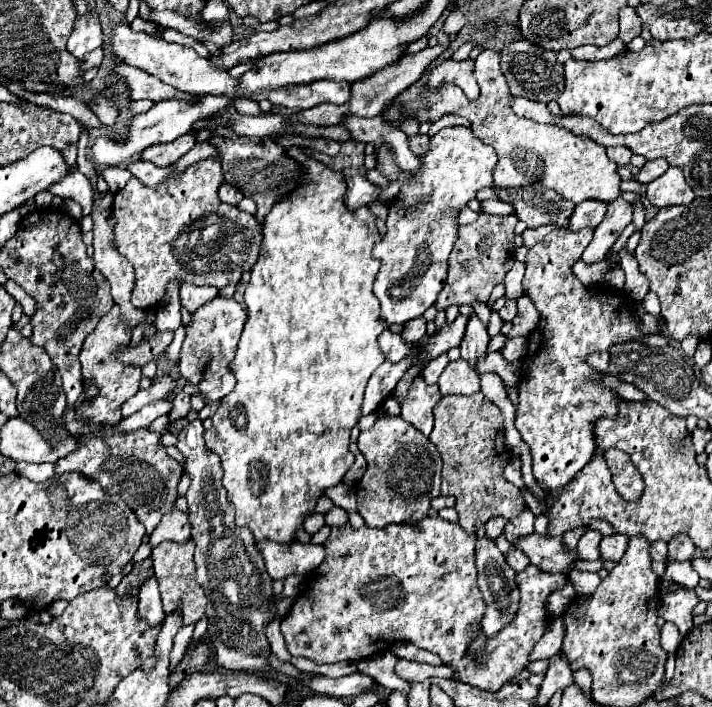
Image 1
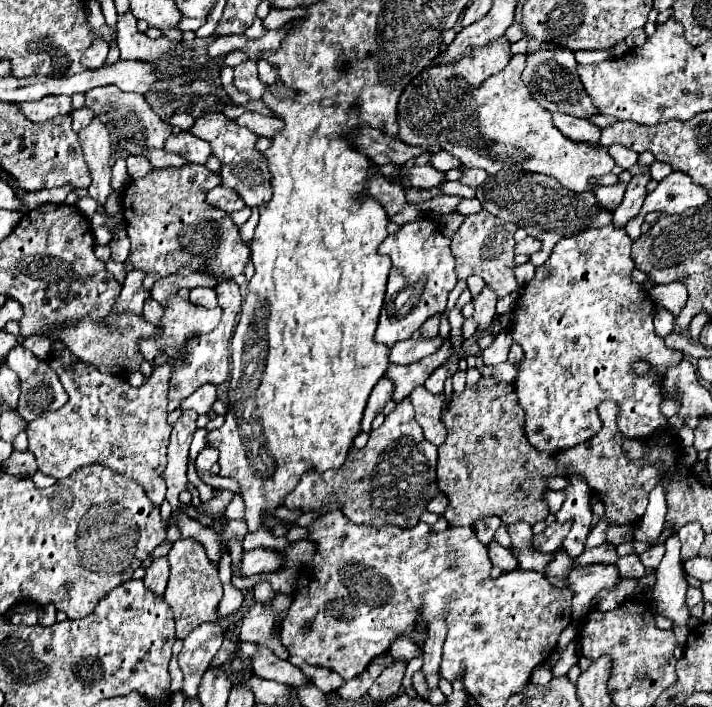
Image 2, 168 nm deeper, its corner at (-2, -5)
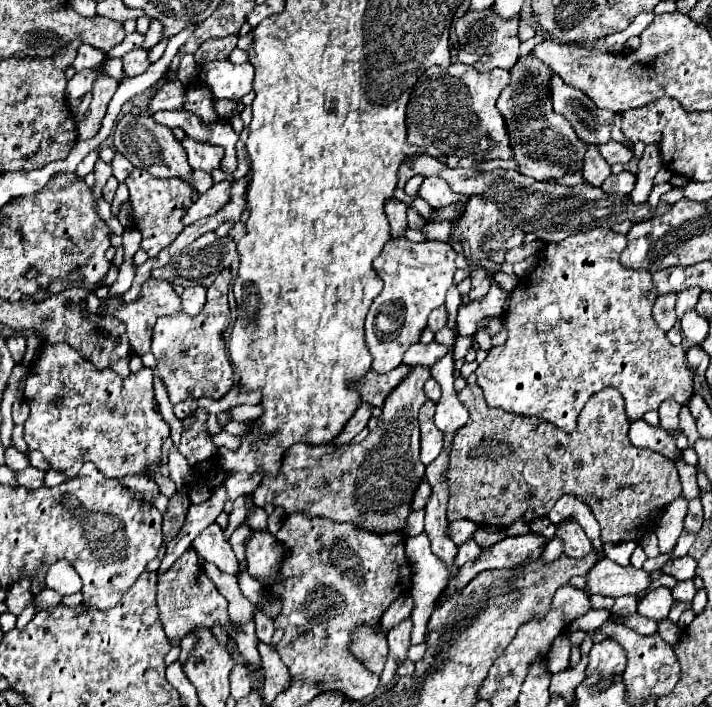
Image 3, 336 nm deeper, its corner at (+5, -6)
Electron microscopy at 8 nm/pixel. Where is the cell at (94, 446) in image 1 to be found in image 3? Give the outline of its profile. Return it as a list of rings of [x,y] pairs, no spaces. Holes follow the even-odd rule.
[[[44,343],[40,359],[28,373],[24,395],[32,399],[30,417],[24,423],[24,441],[28,449],[44,455],[50,469],[72,477],[84,461],[92,461],[106,477],[144,475],[154,479],[170,427],[156,409],[154,371],[150,367],[122,379],[112,369],[98,371],[68,343]],[[50,397],[62,397],[68,413],[62,415],[58,407],[50,405]]]

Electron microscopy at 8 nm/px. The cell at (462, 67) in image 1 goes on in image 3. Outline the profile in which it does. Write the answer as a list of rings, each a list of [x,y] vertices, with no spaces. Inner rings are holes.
[[[492,9],[486,11],[468,11],[462,19],[456,23],[456,35],[458,43],[466,53],[478,53],[488,55],[492,67],[510,69],[512,63],[518,61],[518,15],[512,19],[496,19],[492,15]]]

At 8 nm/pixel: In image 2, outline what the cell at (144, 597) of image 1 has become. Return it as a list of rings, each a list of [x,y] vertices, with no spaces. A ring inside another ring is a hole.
[[[163,556],[163,558],[153,560],[153,564],[147,568],[147,574],[143,580],[145,580],[147,588],[151,588],[157,596],[163,596],[167,578],[169,578],[169,562],[167,562],[167,556]]]

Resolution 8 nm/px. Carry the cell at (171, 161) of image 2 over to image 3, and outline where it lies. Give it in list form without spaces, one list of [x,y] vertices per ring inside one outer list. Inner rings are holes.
[[[192,169],[192,175],[196,175],[194,185],[196,185],[198,193],[204,193],[204,191],[208,191],[208,189],[214,185],[210,173],[204,173],[204,171],[196,171],[196,169]]]

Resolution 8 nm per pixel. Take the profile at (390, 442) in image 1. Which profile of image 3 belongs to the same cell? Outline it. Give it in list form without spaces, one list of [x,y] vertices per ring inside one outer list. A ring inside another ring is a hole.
[[[416,367],[392,395],[388,395],[382,415],[378,419],[378,427],[370,431],[370,435],[354,445],[324,445],[324,447],[312,447],[312,445],[296,445],[288,455],[284,455],[284,467],[280,469],[280,475],[274,475],[272,479],[264,479],[264,483],[252,493],[254,503],[258,507],[264,507],[266,503],[274,503],[276,507],[282,507],[284,513],[292,515],[296,511],[316,517],[324,515],[332,521],[348,521],[360,529],[372,531],[372,533],[388,533],[388,531],[402,531],[406,517],[412,511],[412,499],[418,489],[418,485],[424,479],[424,463],[420,461],[420,431],[418,431],[418,409],[420,403],[424,403],[424,383],[430,379],[428,367]]]

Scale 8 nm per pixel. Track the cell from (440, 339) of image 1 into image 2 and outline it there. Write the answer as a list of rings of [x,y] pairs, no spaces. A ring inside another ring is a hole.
[[[445,340],[445,344],[435,354],[431,354],[415,364],[407,364],[407,366],[389,364],[385,370],[385,378],[389,378],[393,382],[391,400],[401,402],[403,398],[407,398],[411,394],[411,390],[415,390],[415,386],[425,384],[425,380],[435,372],[435,368],[443,366],[449,356],[451,356],[451,342]]]

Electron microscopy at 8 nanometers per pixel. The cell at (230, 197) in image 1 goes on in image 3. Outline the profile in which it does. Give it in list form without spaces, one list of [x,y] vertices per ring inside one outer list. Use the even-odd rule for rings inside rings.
[[[222,181],[222,183],[214,183],[206,193],[200,193],[198,199],[192,203],[192,207],[186,211],[184,223],[192,225],[202,217],[210,217],[216,211],[220,211],[228,203],[230,187],[232,187],[232,181]]]

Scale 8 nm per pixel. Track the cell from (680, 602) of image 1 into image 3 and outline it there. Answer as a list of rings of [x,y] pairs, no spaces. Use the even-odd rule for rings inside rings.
[[[682,581],[678,583],[674,589],[672,589],[672,595],[676,601],[682,601],[682,603],[690,603],[692,597],[696,595],[696,589],[694,589],[694,583],[692,581]]]

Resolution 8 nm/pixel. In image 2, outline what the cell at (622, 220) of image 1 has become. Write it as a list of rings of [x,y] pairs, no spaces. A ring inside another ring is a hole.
[[[641,174],[641,176],[633,176],[631,182],[627,184],[627,192],[623,202],[615,208],[613,212],[613,224],[623,228],[631,218],[635,218],[643,206],[643,200],[647,196],[647,184],[649,184],[651,176],[649,174]]]

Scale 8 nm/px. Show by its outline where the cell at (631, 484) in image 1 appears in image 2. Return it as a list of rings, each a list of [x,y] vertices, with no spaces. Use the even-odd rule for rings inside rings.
[[[481,376],[477,386],[467,386],[463,394],[455,394],[451,410],[441,416],[449,436],[445,444],[439,446],[437,460],[437,486],[449,498],[447,514],[443,514],[447,522],[451,522],[451,526],[471,526],[477,518],[491,514],[499,516],[505,526],[515,522],[533,525],[549,513],[545,502],[549,488],[545,478],[579,474],[593,492],[603,496],[605,504],[605,518],[589,532],[585,548],[605,544],[609,526],[635,526],[647,508],[649,492],[659,482],[659,470],[647,466],[647,462],[631,462],[627,454],[623,454],[621,444],[625,438],[615,424],[619,416],[615,402],[603,402],[599,416],[603,430],[599,430],[595,438],[571,450],[559,450],[559,454],[539,454],[527,442],[525,414],[511,384]]]

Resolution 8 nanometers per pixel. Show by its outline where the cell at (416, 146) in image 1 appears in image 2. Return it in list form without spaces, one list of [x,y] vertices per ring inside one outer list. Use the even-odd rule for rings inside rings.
[[[441,150],[441,152],[437,152],[437,154],[433,154],[433,156],[431,156],[431,166],[435,166],[437,170],[447,172],[447,170],[459,168],[459,166],[461,166],[461,160],[459,160],[459,158],[455,158],[455,156],[451,156],[449,152]]]

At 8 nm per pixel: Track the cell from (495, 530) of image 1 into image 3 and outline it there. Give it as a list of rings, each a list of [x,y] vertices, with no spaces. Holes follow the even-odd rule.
[[[458,519],[458,521],[452,521],[450,523],[448,535],[450,535],[450,539],[456,545],[462,545],[462,543],[466,543],[466,541],[470,541],[474,537],[474,533],[476,533],[478,527],[480,527],[478,523],[472,523],[468,519]]]

